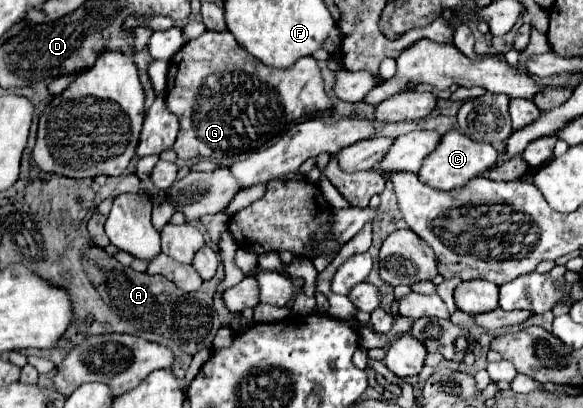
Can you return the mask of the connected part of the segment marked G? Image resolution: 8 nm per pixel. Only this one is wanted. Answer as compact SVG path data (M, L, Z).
M206 30L202 36L186 42L184 48L172 58L172 64L168 68L166 92L166 104L170 112L174 112L180 120L180 132L172 148L182 160L194 160L198 156L220 160L226 156L254 152L274 140L278 132L284 130L290 122L304 120L306 116L316 112L332 112L332 100L326 94L320 66L312 56L300 58L288 70L276 70L242 50L228 30Z

